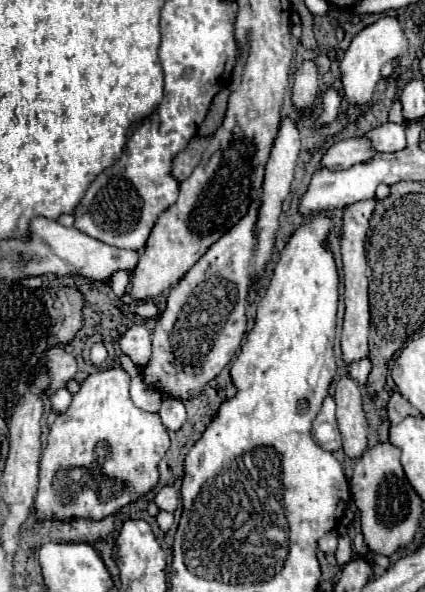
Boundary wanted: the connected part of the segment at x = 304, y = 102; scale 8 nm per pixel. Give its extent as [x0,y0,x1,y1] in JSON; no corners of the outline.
[293,61,319,111]

